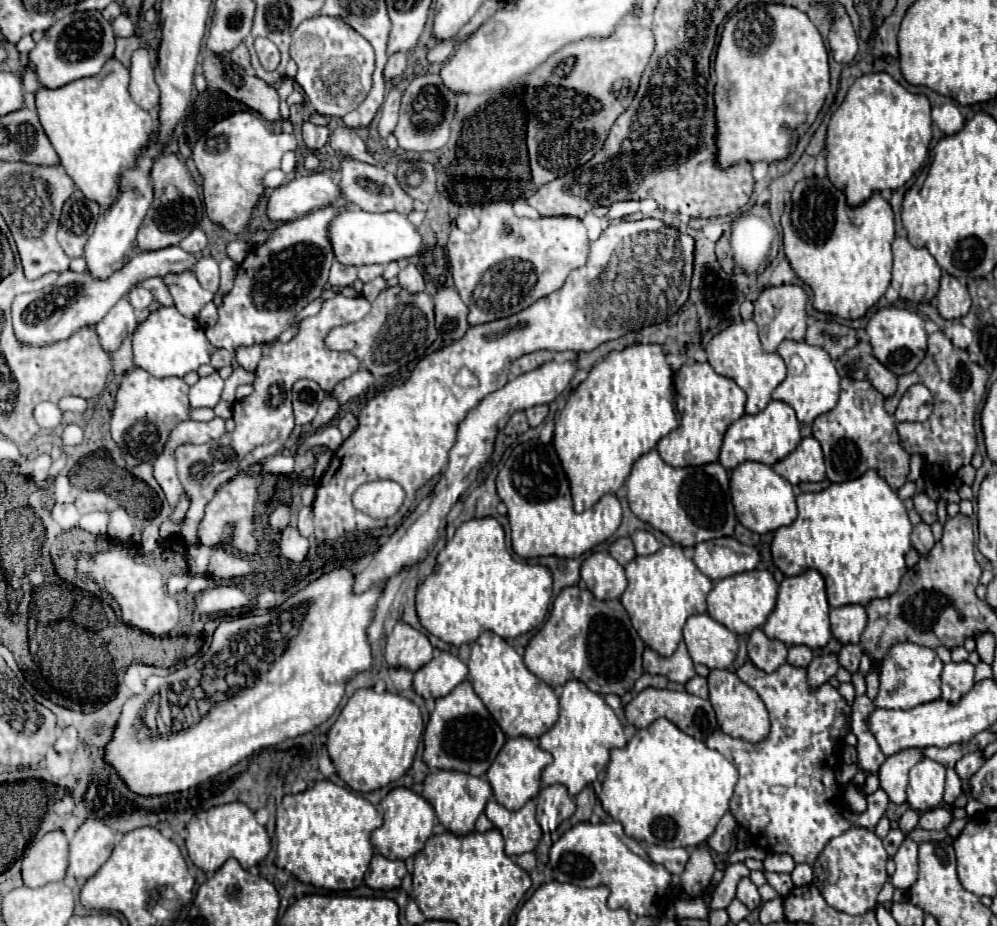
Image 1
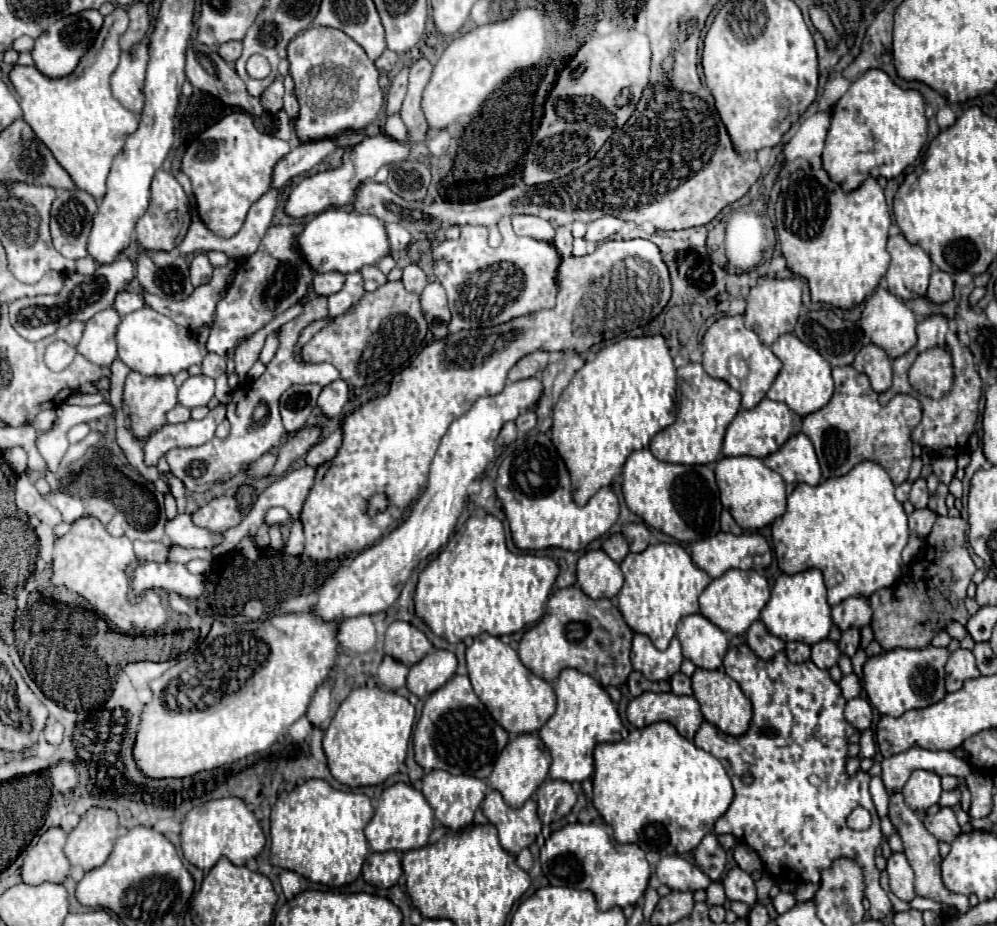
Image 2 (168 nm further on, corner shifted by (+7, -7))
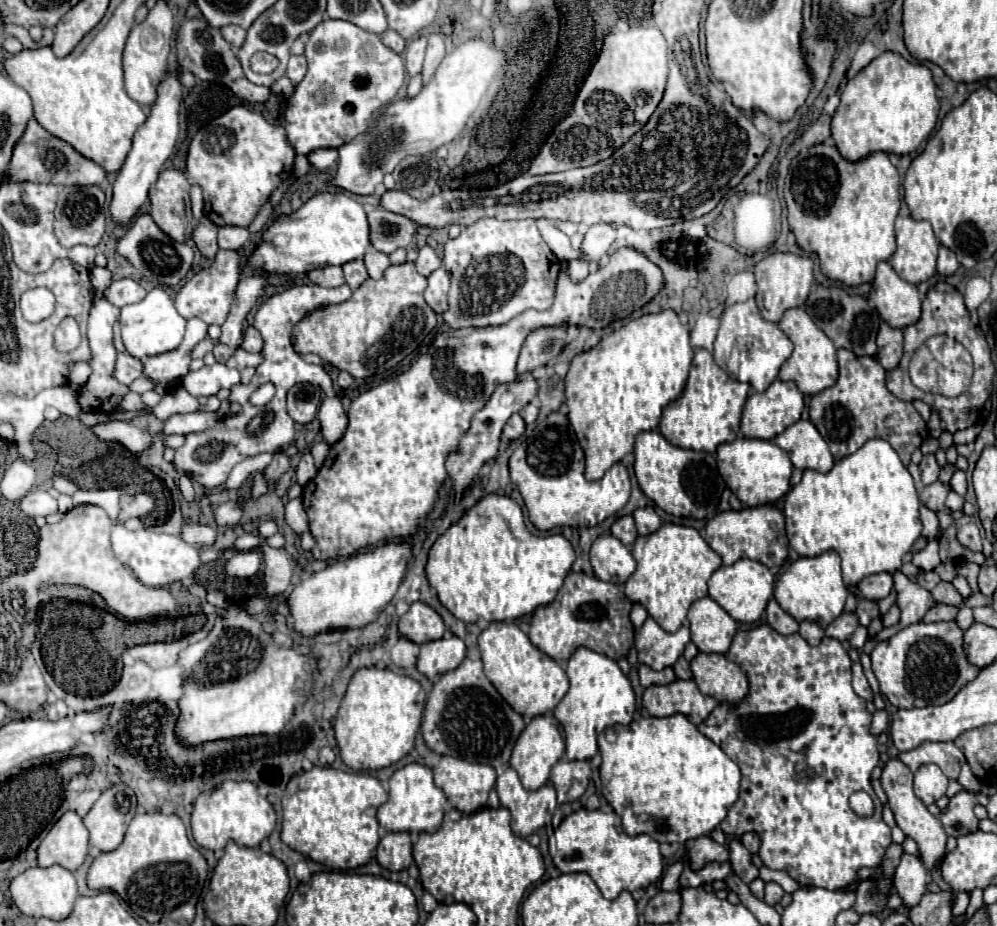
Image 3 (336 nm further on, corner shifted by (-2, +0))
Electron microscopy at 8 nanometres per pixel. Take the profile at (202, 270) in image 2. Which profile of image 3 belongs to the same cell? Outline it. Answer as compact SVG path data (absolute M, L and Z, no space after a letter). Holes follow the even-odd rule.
M203 217L195 231L193 231L193 239L197 243L197 249L201 251L201 255L205 259L215 259L219 247L217 247L217 225L213 225L207 217Z

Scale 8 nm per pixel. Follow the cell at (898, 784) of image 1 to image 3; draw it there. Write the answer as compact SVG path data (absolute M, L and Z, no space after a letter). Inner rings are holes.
M925 741L923 745L919 745L911 751L899 753L899 761L905 763L913 773L925 763L935 763L949 779L957 779L957 775L965 763L965 755L953 743Z

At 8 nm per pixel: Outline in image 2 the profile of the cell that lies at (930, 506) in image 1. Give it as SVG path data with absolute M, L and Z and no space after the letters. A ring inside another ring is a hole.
M918 478L914 484L912 484L912 492L910 492L910 502L914 504L914 508L926 508L928 504L928 488L926 488L926 480L924 478Z

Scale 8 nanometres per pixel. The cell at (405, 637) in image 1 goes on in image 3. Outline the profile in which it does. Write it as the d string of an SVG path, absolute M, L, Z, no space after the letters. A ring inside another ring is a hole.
M413 603L411 609L399 617L399 635L423 645L427 641L435 641L445 635L443 619L425 603Z

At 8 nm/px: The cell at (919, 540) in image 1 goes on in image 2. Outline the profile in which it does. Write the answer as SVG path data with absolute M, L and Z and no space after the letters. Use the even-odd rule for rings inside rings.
M920 508L920 510L914 510L910 516L908 516L908 524L910 524L910 532L916 532L918 536L926 538L932 530L932 524L936 522L938 514L932 512L930 508Z

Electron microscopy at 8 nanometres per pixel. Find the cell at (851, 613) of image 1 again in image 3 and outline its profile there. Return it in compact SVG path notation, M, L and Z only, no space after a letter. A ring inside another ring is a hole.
M889 573L869 575L857 585L857 595L859 595L859 599L881 601L891 593L891 587L893 587L893 579Z

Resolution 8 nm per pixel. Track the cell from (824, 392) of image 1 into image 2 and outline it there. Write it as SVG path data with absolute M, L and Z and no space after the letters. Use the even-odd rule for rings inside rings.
M786 332L782 334L772 346L772 352L782 360L782 370L776 376L774 384L768 390L768 398L770 400L778 400L788 404L788 408L800 416L806 416L810 412L816 412L818 408L826 406L832 398L834 392L834 382L832 382L832 374L830 374L830 364L810 346L806 346L802 340L798 340L796 334Z

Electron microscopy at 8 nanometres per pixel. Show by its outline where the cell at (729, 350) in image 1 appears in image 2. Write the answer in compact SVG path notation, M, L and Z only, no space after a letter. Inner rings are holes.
M722 316L718 318L702 338L702 352L704 360L702 366L714 378L726 380L734 390L742 394L742 408L754 408L768 392L770 384L778 376L782 362L778 356L760 342L754 330L744 326L742 316Z

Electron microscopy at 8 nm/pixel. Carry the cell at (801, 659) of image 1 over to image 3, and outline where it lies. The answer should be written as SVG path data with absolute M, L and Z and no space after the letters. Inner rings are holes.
M803 621L799 625L799 635L809 643L809 645L819 645L819 641L823 639L823 629L817 625L817 623L809 623L809 621Z

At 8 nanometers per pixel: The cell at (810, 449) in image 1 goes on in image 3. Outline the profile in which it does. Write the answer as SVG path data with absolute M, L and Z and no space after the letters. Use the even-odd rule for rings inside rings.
M797 421L781 435L777 435L773 443L781 449L787 449L791 463L801 471L815 469L827 473L835 463L825 439L819 435L811 421Z

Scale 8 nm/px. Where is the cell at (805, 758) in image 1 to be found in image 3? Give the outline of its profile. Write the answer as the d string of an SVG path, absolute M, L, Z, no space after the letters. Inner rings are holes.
M759 625L757 629L747 629L747 631L737 631L737 635L733 637L733 645L727 651L727 659L735 661L743 673L749 679L749 695L745 697L743 703L739 705L729 705L729 703L721 703L717 705L711 715L707 717L707 721L703 721L699 725L699 731L709 737L713 743L717 743L717 739L721 739L721 749L739 765L741 769L741 795L739 799L731 805L731 809L727 811L725 821L721 823L721 829L727 835L733 837L741 837L743 833L755 831L761 837L761 851L759 857L763 861L765 867L769 869L779 869L779 871L787 871L793 879L797 879L801 885L809 885L809 887L825 887L831 891L837 891L841 887L845 887L847 883L851 883L857 877L857 869L859 867L871 867L875 869L875 865L879 865L879 861L883 861L883 853L887 849L887 845L891 845L891 829L883 823L881 819L881 811L883 805L877 799L873 787L871 787L871 773L873 769L879 765L879 751L877 751L877 737L873 737L869 733L869 723L871 723L871 715L865 709L865 701L853 691L851 687L851 659L847 655L847 651L841 647L839 641L825 637L817 647L811 647L799 633L793 635L779 635L775 633L769 625ZM855 791L865 791L873 797L875 801L875 813L869 819L861 819L857 817L851 807L849 807L849 795Z

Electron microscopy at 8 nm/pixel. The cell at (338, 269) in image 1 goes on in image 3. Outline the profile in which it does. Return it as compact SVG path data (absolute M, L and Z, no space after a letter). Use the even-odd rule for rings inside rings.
M323 267L309 271L309 279L321 287L339 287L345 283L345 273L341 267Z

